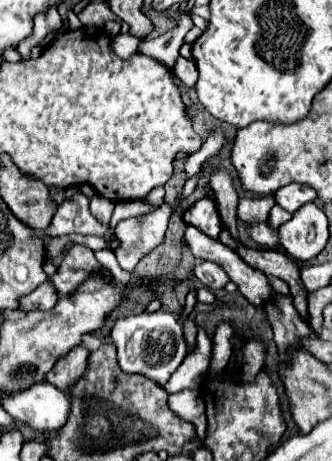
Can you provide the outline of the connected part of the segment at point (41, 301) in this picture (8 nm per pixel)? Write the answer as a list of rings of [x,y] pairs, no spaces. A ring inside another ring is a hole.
[[[46,281],[40,287],[36,287],[30,295],[26,295],[26,299],[20,301],[20,309],[22,311],[32,311],[32,309],[50,311],[56,303],[58,303],[56,287],[50,281]]]

